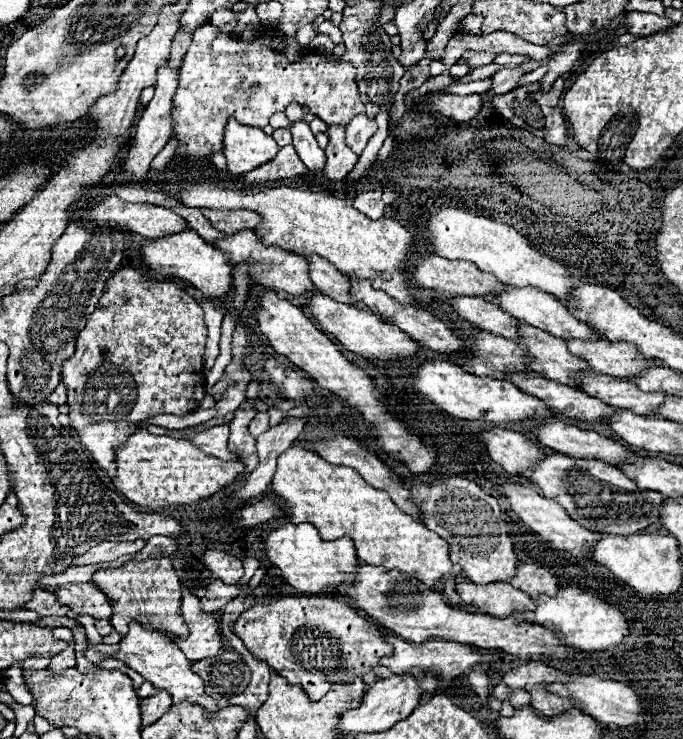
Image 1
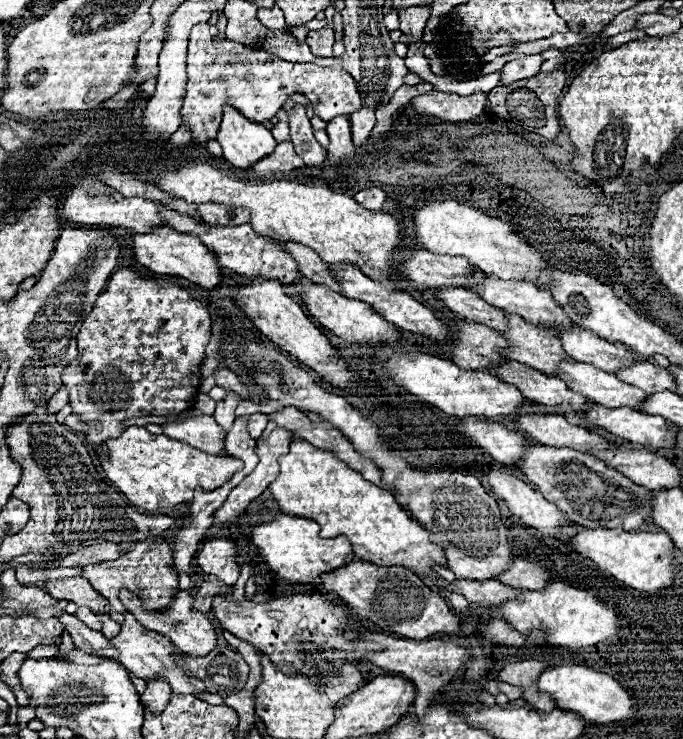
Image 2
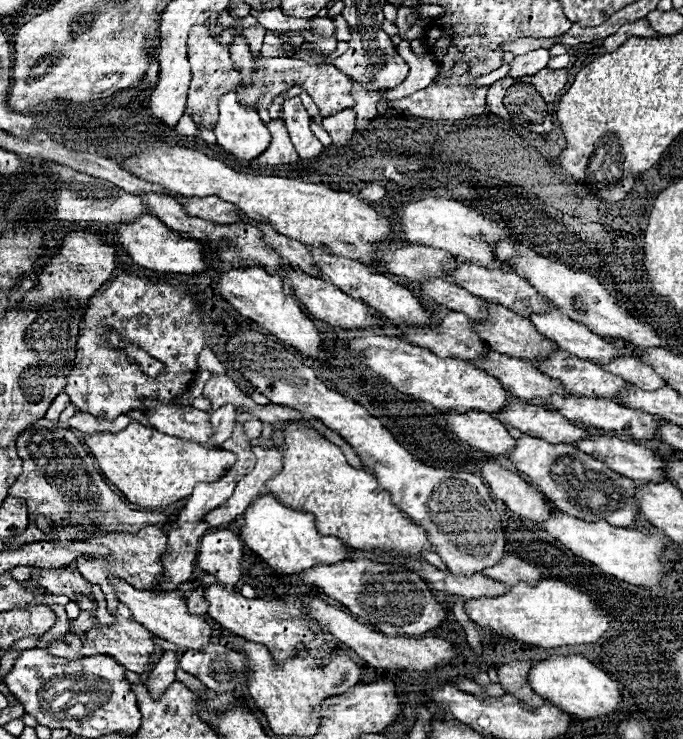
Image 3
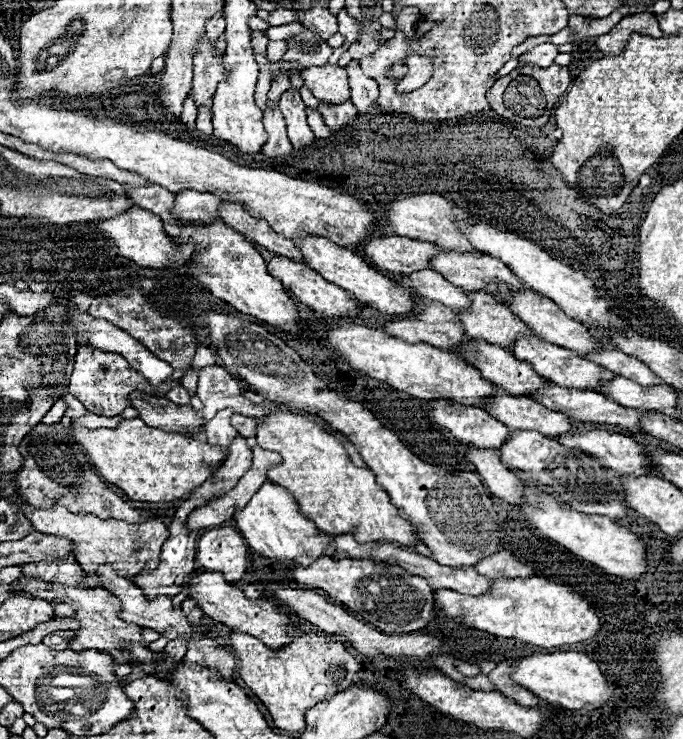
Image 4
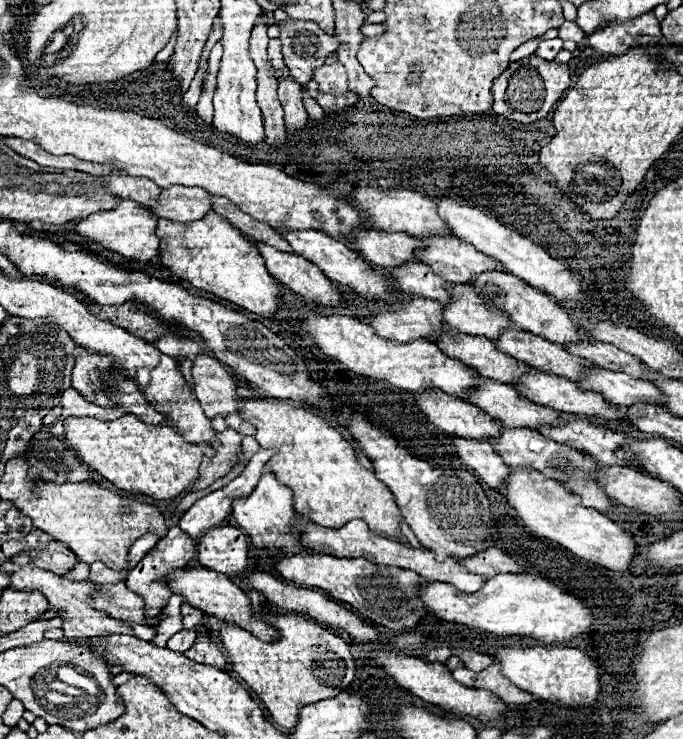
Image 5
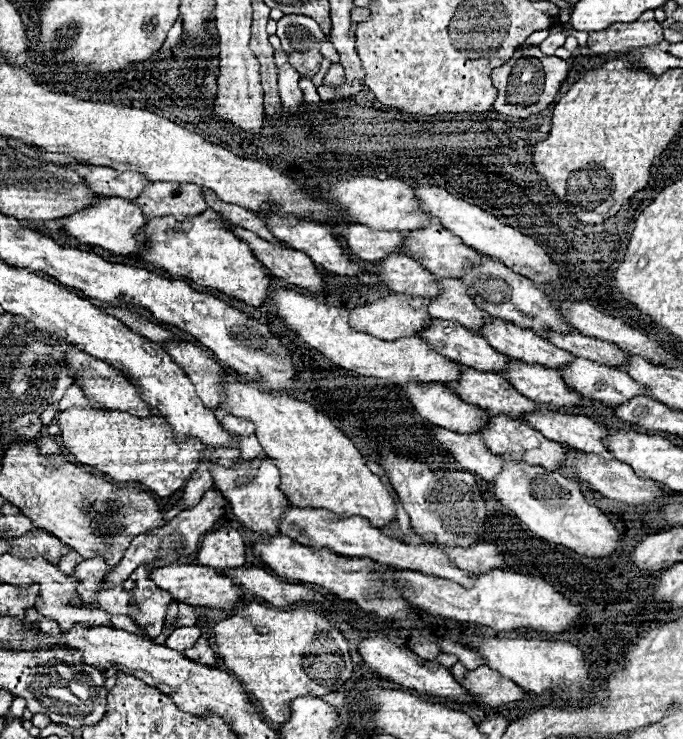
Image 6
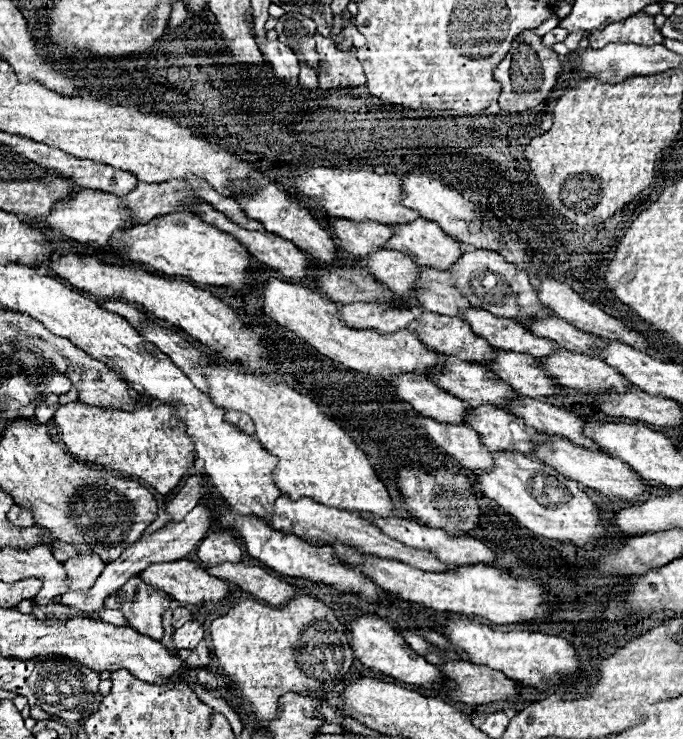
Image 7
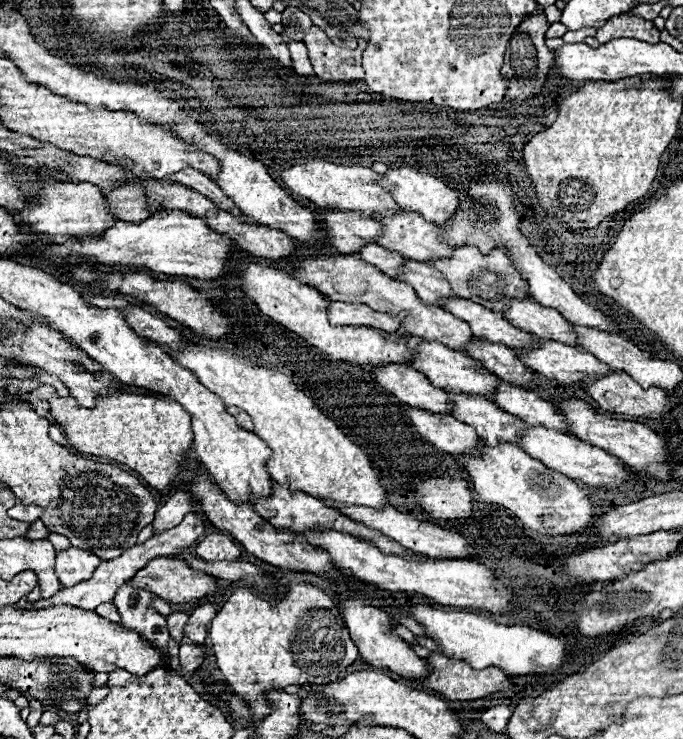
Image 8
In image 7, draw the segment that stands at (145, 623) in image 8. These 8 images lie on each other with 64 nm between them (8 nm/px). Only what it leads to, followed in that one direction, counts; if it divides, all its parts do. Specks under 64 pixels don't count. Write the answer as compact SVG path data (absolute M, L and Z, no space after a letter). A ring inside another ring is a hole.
M132 576L128 584L120 588L120 610L126 622L140 634L150 636L160 642L164 636L162 614L170 606L170 598L164 592L140 582L138 576Z

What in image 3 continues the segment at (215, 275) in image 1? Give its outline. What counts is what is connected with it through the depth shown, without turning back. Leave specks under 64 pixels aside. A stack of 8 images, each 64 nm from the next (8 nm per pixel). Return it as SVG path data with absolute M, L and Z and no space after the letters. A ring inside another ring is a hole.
M152 214L138 216L134 222L118 224L116 234L126 254L142 268L156 270L156 272L178 272L178 274L188 274L188 276L208 270L208 262L204 260L204 248L200 248L200 242L192 238L188 240L180 238Z

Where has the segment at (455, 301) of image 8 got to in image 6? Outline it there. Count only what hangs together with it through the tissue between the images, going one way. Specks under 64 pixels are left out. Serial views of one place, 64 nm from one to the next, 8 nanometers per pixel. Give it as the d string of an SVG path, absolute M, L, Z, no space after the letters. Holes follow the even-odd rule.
M500 318L486 320L480 328L480 336L484 336L494 350L510 358L528 360L546 368L560 368L560 364L566 364L572 358L570 352L556 348L552 342L544 340L536 332L518 328L512 322Z

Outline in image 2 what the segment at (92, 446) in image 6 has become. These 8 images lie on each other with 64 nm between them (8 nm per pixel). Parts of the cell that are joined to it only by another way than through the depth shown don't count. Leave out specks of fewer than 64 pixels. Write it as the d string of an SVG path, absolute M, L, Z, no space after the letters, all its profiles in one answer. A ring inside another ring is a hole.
M128 426L122 436L106 440L106 448L108 454L104 456L100 452L98 458L108 480L112 480L134 506L144 510L158 510L190 502L196 486L216 488L216 484L222 484L228 476L232 476L232 472L242 468L240 460L234 456L206 454L164 434L150 434L144 426Z

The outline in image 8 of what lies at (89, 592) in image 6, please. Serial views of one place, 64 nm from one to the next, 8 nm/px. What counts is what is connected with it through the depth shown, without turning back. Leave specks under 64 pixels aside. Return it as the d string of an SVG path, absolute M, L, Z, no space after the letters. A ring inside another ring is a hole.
M70 546L68 550L56 552L56 574L60 584L68 588L72 584L78 584L80 580L86 580L98 564L100 564L98 556L74 546Z

